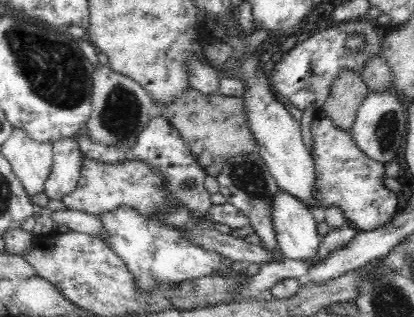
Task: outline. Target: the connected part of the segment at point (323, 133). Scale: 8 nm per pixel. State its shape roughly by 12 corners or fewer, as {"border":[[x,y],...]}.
{"border":[[323,110],[311,122],[315,197],[359,231],[390,223],[396,193]]}

